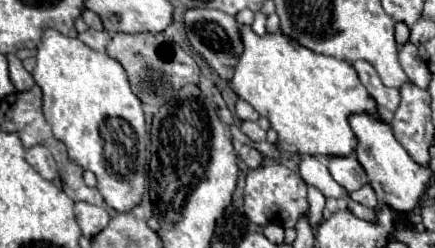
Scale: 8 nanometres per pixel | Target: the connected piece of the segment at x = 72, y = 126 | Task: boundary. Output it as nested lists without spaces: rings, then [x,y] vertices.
[[[48,29],[42,37],[42,43],[36,53],[36,67],[32,71],[34,81],[42,89],[42,111],[46,121],[52,127],[52,133],[68,149],[68,157],[80,167],[92,171],[98,179],[96,187],[102,193],[104,201],[116,211],[130,211],[140,203],[144,195],[144,175],[148,165],[148,131],[144,123],[144,111],[140,99],[132,93],[124,67],[108,57],[86,47],[74,37],[66,37],[56,29]]]

